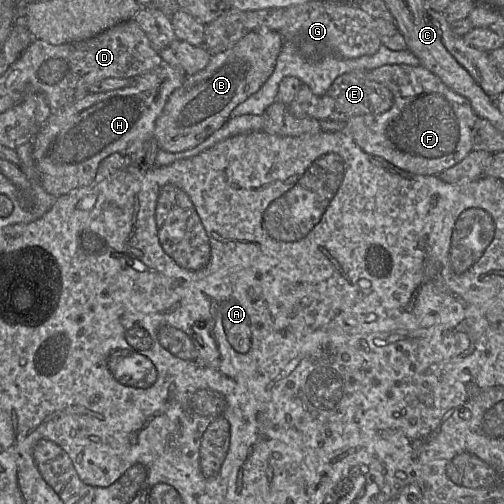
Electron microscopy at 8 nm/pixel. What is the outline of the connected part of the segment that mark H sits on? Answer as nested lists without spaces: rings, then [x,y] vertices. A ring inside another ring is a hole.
[[[163,62],[135,77],[132,86],[108,92],[89,93],[81,100],[53,111],[31,143],[32,157],[39,171],[43,189],[59,198],[75,189],[87,187],[94,181],[100,163],[115,153],[127,157],[132,166],[148,168],[144,160],[147,155],[146,145],[148,140],[154,137],[156,120],[169,96],[182,85],[185,76],[182,70]]]

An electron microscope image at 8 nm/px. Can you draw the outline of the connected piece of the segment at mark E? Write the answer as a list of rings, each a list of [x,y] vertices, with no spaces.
[[[354,71],[337,77],[322,96],[313,94],[307,85],[301,84],[295,100],[288,105],[288,109],[293,116],[298,118],[333,120],[344,123],[354,116],[384,113],[392,106],[393,95],[385,85],[369,79],[368,72]]]

